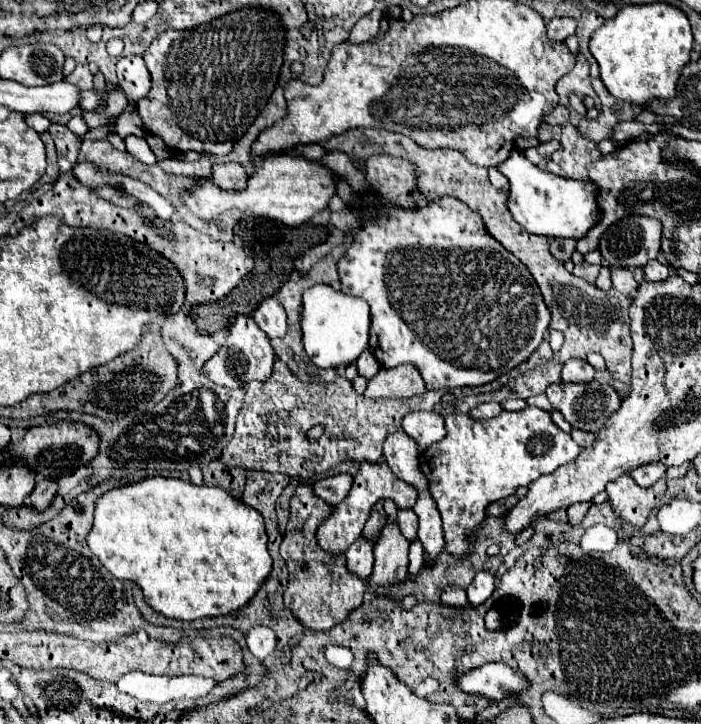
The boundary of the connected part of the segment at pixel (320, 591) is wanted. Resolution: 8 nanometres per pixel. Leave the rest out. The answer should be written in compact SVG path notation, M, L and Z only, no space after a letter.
M290 502L290 520L280 544L280 554L290 572L288 588L284 590L284 606L304 628L314 632L326 632L346 622L350 612L362 604L366 592L366 582L348 572L344 556L332 556L316 544L316 528L330 512L332 508L326 502Z

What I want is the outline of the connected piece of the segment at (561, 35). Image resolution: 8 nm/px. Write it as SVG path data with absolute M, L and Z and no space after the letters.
M552 18L548 22L548 38L550 40L564 42L574 32L576 32L576 20L574 18Z

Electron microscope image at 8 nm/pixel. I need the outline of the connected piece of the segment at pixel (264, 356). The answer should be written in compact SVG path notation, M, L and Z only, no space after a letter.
M248 316L236 318L236 322L230 326L226 344L204 366L204 372L210 380L214 380L216 384L228 386L228 388L240 388L250 380L266 382L270 378L272 370L274 370L274 350L272 350L268 338L264 336L264 332Z

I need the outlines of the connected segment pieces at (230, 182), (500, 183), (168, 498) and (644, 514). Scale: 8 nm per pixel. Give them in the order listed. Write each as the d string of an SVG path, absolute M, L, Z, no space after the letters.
M236 162L216 164L214 166L214 182L224 190L244 190L248 182L248 172L244 166Z
M496 167L488 168L488 175L489 175L490 182L496 188L498 188L500 190L508 191L508 189L509 189L508 180Z
M162 476L114 488L98 498L94 526L88 534L90 550L118 580L138 584L148 606L166 618L184 622L226 616L246 608L272 570L272 556L266 544L268 536L260 512L234 498L228 490Z
M620 476L620 480L612 480L612 484L608 484L606 494L618 518L636 528L642 528L652 508L666 494L666 480L660 478L650 488L640 488L632 482L630 476Z

